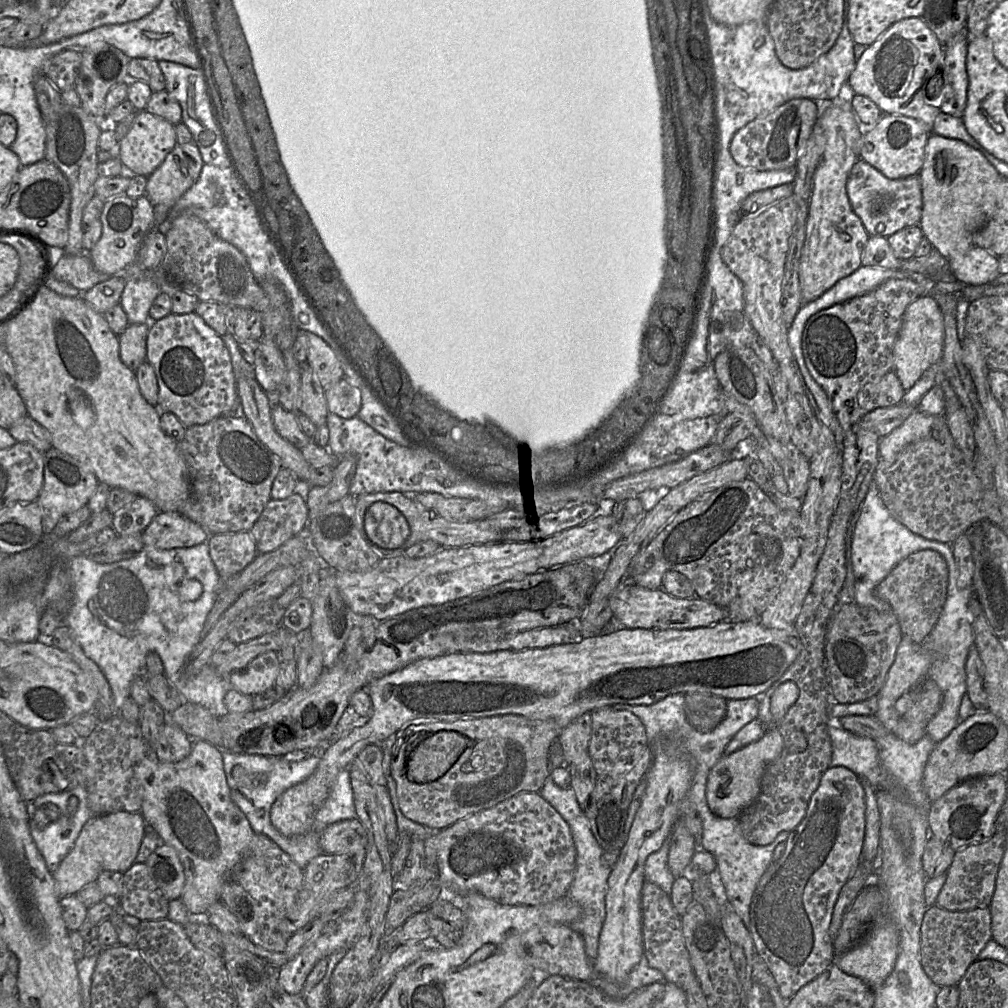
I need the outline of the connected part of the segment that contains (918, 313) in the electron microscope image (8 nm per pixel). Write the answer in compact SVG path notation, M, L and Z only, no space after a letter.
M923 295L905 310L902 325L894 344L893 365L903 388L912 388L933 364L939 362L944 348L944 316L933 296Z

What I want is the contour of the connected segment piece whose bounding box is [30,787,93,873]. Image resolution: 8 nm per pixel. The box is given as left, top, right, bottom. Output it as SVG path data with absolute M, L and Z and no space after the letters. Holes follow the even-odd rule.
M75 787L68 791L43 794L37 797L31 804L34 807L41 807L42 805L45 805L47 803L53 803L59 808L59 818L49 823L44 828L38 828L34 824L33 819L31 819L30 830L32 839L37 849L43 856L47 868L53 873L58 868L61 861L73 848L84 825L93 816L87 804L87 791L85 787ZM71 797L78 798L78 806L74 813L70 813L68 810L68 801Z

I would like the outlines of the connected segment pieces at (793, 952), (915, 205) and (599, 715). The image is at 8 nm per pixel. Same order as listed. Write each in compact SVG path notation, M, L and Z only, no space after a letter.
M832 766L828 768L821 777L817 790L811 796L807 811L803 820L791 831L788 832L786 848L780 858L773 861L762 875L752 897L750 904L749 930L753 940L756 954L765 962L771 975L773 976L781 996L788 1000L796 994L803 986L811 982L814 978L823 973L835 962L835 952L833 949L832 937L829 932L832 913L845 883L853 876L857 866L861 862L861 852L863 848L865 834L865 792L862 780L849 768L844 766Z
M859 159L847 180L847 194L854 212L870 236L889 237L905 227L919 225L922 215L922 188L919 175L889 179Z
M604 707L592 712L592 734L589 756L598 776L619 776L631 770L645 749L648 737L643 722L633 713Z

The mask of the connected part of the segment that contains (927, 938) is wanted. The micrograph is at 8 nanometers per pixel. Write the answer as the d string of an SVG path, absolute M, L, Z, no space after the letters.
M937 904L927 908L921 924L921 965L938 986L958 985L968 967L992 939L990 907L949 911Z

